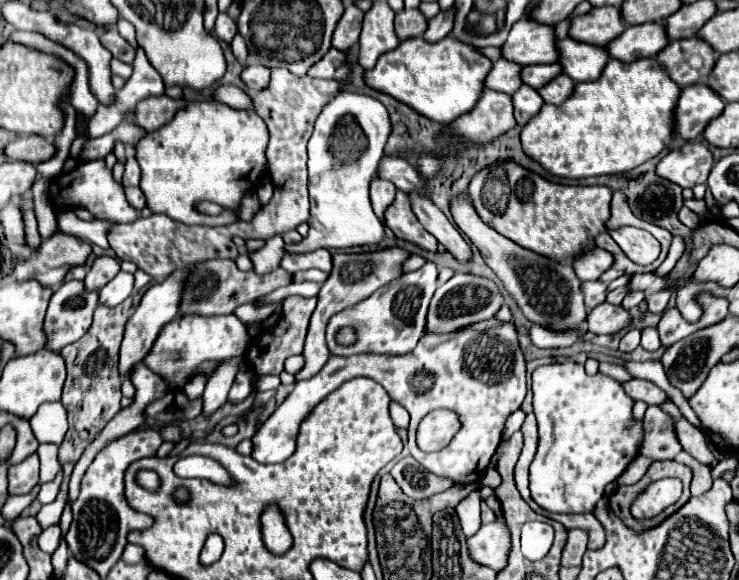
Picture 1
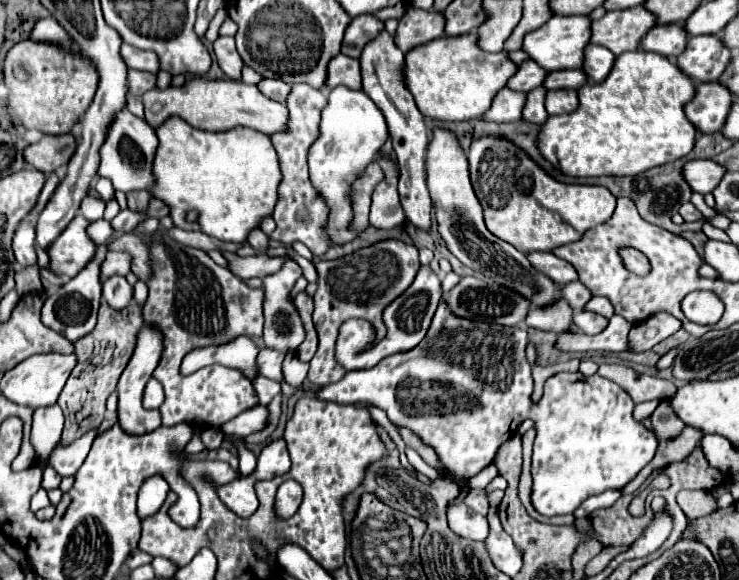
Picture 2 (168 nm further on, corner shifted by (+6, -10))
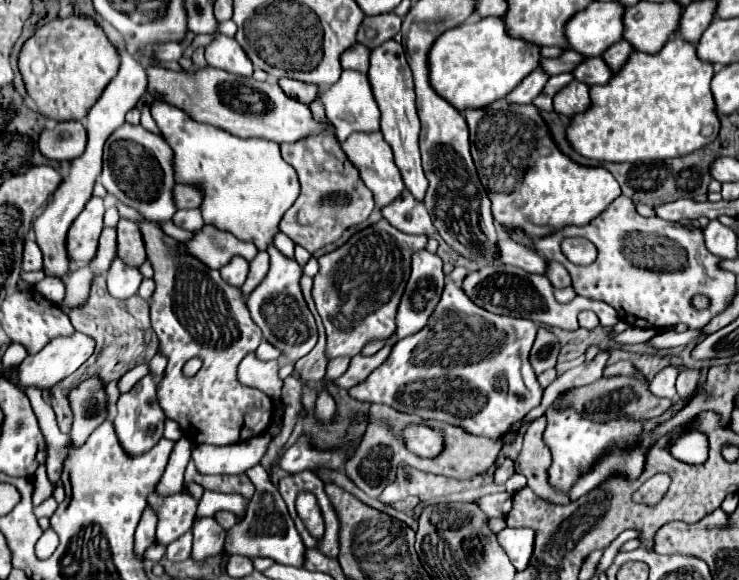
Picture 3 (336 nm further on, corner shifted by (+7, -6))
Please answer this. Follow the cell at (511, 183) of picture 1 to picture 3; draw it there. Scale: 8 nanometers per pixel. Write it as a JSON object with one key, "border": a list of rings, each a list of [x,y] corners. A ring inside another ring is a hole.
{"border":[[[496,100],[484,108],[466,108],[464,110],[466,122],[470,126],[470,146],[472,158],[476,162],[482,186],[492,200],[492,214],[498,224],[506,226],[520,226],[532,238],[548,236],[560,226],[584,226],[598,214],[606,210],[606,206],[618,198],[620,186],[616,178],[606,168],[590,168],[576,164],[566,154],[562,154],[552,140],[550,128],[540,114],[540,108],[534,104],[510,104],[508,100]]]}

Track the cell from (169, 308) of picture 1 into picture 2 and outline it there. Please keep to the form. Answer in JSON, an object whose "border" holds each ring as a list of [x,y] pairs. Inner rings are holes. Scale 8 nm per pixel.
{"border":[[[143,326],[139,332],[137,332],[137,344],[135,344],[135,350],[133,350],[133,356],[129,360],[129,364],[125,366],[119,382],[117,382],[117,394],[119,394],[119,424],[125,432],[129,434],[147,434],[147,432],[153,432],[161,426],[161,414],[159,410],[145,410],[141,406],[141,398],[143,398],[143,388],[147,384],[147,380],[151,378],[153,370],[157,368],[157,362],[159,362],[159,356],[161,356],[161,350],[163,350],[163,334],[159,328],[155,326]]]}

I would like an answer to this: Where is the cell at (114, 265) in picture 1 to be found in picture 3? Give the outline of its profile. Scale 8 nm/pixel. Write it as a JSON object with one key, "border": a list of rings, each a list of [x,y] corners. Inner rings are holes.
{"border":[[[124,218],[117,226],[117,256],[132,266],[140,266],[146,260],[146,246],[140,228]]]}

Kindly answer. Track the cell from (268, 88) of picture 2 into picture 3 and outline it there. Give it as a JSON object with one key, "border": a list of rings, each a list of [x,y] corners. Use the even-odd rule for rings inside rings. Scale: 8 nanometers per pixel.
{"border":[[[282,78],[278,84],[282,86],[282,90],[288,96],[292,96],[292,98],[304,102],[304,104],[310,104],[310,102],[314,102],[318,98],[318,86],[316,84],[306,84],[306,82],[288,80],[288,78]]]}

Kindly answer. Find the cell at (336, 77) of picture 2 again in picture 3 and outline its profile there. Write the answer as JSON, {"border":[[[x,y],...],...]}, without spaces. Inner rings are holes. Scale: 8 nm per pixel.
{"border":[[[354,44],[352,48],[348,48],[342,54],[342,68],[352,68],[352,70],[360,70],[366,72],[370,66],[370,48],[364,44]]]}

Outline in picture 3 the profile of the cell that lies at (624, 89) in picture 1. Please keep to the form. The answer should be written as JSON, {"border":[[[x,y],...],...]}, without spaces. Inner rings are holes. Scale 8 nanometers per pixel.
{"border":[[[672,36],[656,54],[636,52],[606,86],[592,86],[592,108],[576,114],[568,126],[574,150],[598,162],[638,162],[692,154],[712,142],[720,130],[710,80],[714,64],[696,56],[696,46]]]}

